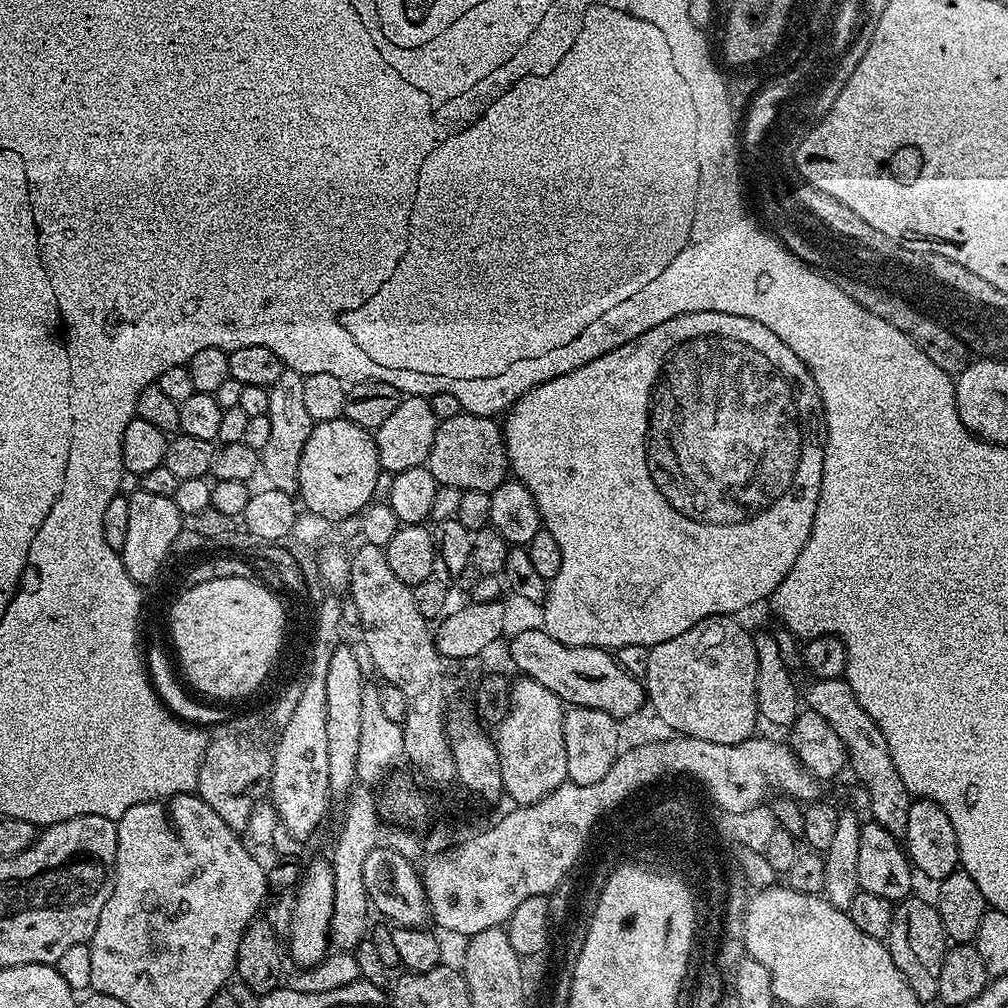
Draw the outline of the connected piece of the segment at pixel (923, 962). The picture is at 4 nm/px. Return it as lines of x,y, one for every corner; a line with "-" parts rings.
916,894
899,901
892,910
886,947
890,958
894,958
894,963
904,969
917,998
922,1002
932,999
935,1001
940,994
938,978
942,974
942,962
946,951
942,918
935,903
931,899
919,900

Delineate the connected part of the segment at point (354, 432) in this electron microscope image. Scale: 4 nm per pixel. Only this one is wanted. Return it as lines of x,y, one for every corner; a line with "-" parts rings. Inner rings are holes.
345,418
313,423
310,438
306,438
306,446
302,450
302,462
298,466
298,496
307,511
335,522
342,522
347,516
355,517
373,503
375,496
372,495
376,492
380,476
382,469
378,462
376,441
369,429

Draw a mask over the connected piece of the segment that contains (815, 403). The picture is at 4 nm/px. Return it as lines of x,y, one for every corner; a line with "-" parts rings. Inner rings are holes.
687,312
681,316
675,316
646,330
646,334
638,334
638,338
594,358
594,362
586,362
558,378
550,378
534,386
508,409
502,420
502,431
504,449
508,451
508,466
511,475
521,480
530,490
530,494
534,494
534,502
538,502
543,527
547,528
550,534
554,534
554,542
558,542
558,550
562,550
562,570
558,570
556,577
549,583
548,597
544,599
542,605
542,611
544,611
542,627
545,632
558,638
558,642
562,642
565,648
607,648
609,650
622,646
653,648
655,644
661,644
670,638
678,638
678,634
690,630
690,626
702,622
708,616
736,616
747,608
754,607
759,600
767,601
772,591
782,582
782,578
786,578
786,574
794,566
798,554
802,554
802,546
806,546
806,538
810,538
810,530
814,526
814,514
818,510
818,494
824,486
824,441
826,439
824,404
820,400
814,378
808,372
808,367
800,361
798,354
794,354
794,350
790,350
790,346
786,346
786,342
782,342
782,338
778,338
778,334
774,334
773,329
762,326
762,322
757,320
734,314

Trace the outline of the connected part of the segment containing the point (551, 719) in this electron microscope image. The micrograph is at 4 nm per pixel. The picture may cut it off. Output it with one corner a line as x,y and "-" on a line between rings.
521,675
520,680
516,680
512,684
512,689
506,692
506,708
508,704
508,713
500,720
500,729
494,732
494,739
496,741
496,749
498,750
498,762
500,763
500,769
502,770
502,782
504,783
504,791
507,799
512,799
511,802
516,806
523,806
525,804
533,804
538,802
542,798
546,798
554,790
558,790
558,786
562,786
568,780
568,771
566,770
566,738
564,737
564,714
566,711
566,705
563,700
560,699
556,693
546,690
546,686
542,686
542,682
534,682
528,676

